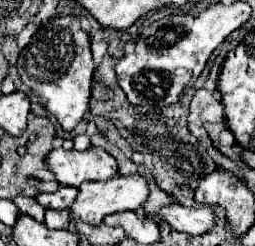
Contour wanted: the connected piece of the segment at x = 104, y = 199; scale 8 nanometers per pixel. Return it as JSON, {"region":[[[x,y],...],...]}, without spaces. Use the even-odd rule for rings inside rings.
{"region":[[[116,175],[116,177],[106,179],[106,181],[82,183],[78,187],[76,199],[68,207],[68,213],[70,213],[70,219],[82,219],[84,223],[100,225],[106,215],[120,213],[120,211],[134,211],[134,209],[142,207],[146,197],[148,197],[148,181],[144,177],[132,177],[132,175],[120,177],[120,175]]]}

